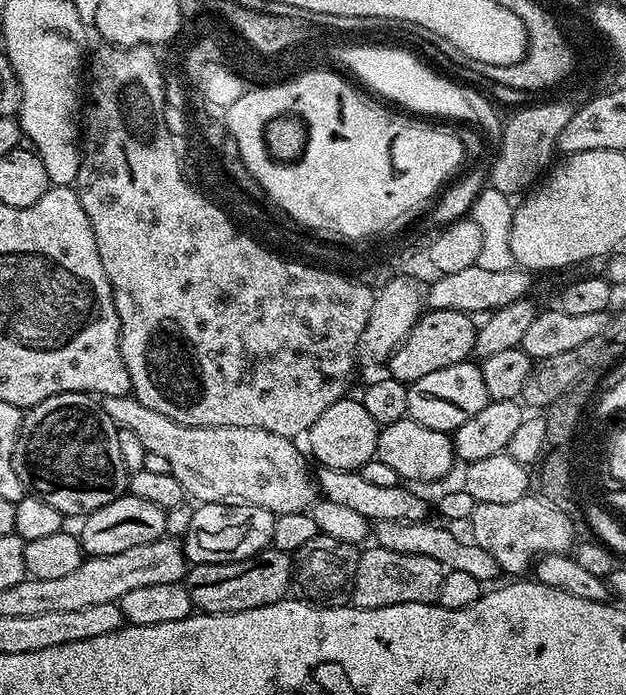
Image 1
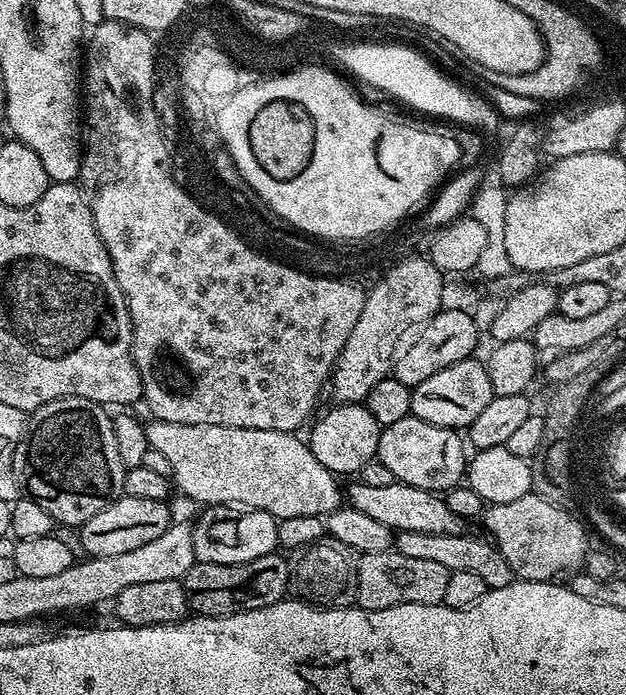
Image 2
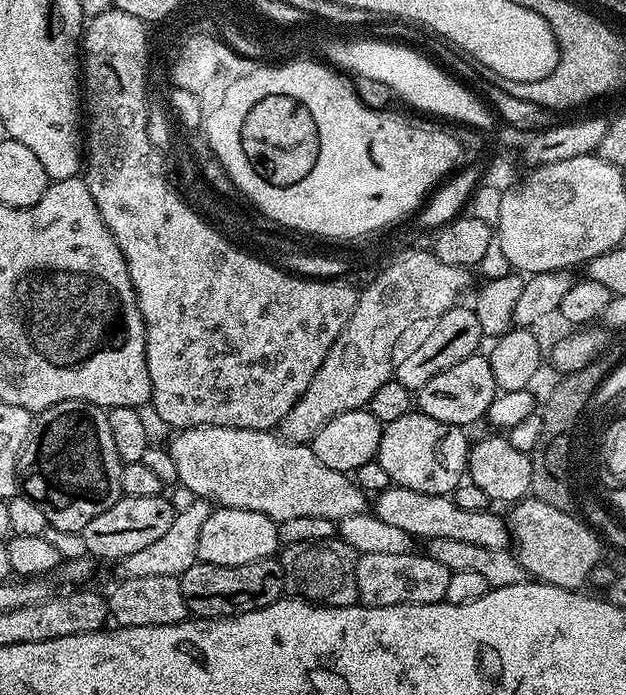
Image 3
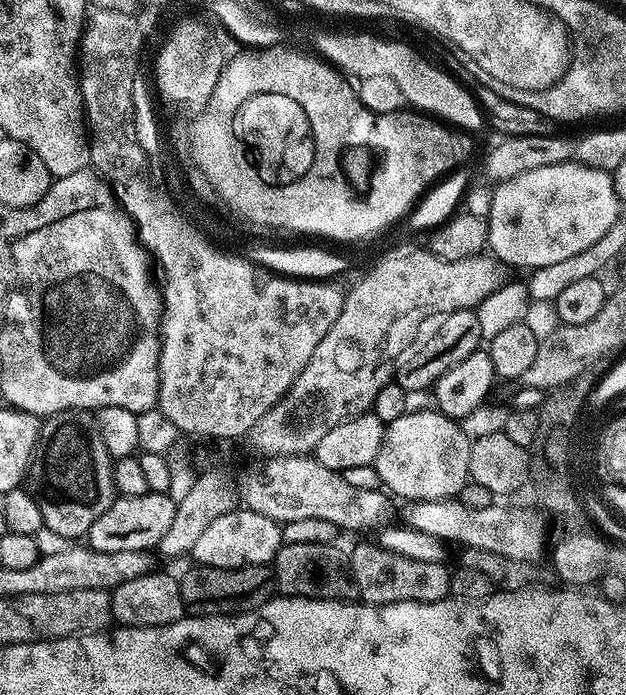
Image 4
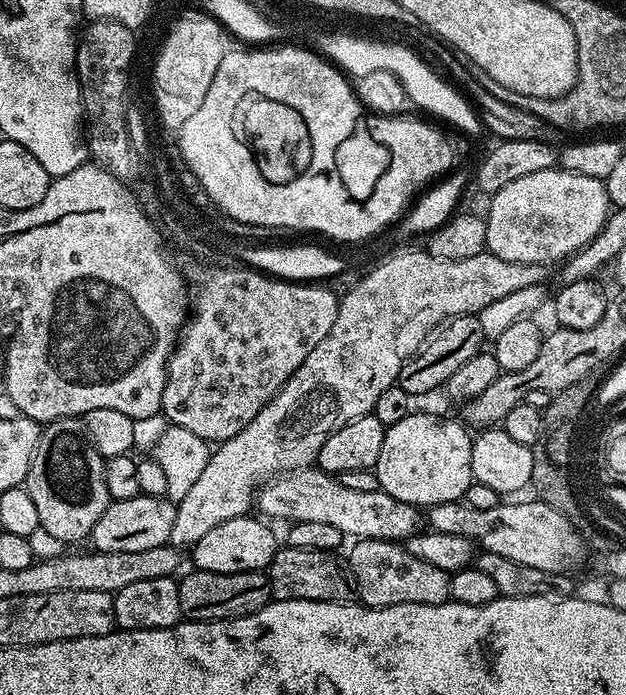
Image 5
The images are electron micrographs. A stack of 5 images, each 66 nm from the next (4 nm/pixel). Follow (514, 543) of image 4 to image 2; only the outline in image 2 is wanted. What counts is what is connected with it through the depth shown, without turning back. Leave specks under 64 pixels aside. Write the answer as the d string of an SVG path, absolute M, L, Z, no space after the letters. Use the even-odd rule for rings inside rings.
M353 482L346 488L347 503L354 510L362 510L369 518L382 522L382 526L392 529L393 533L418 530L418 534L458 534L465 535L466 522L446 506L443 495L427 492L418 486L401 484L390 486L366 486Z

